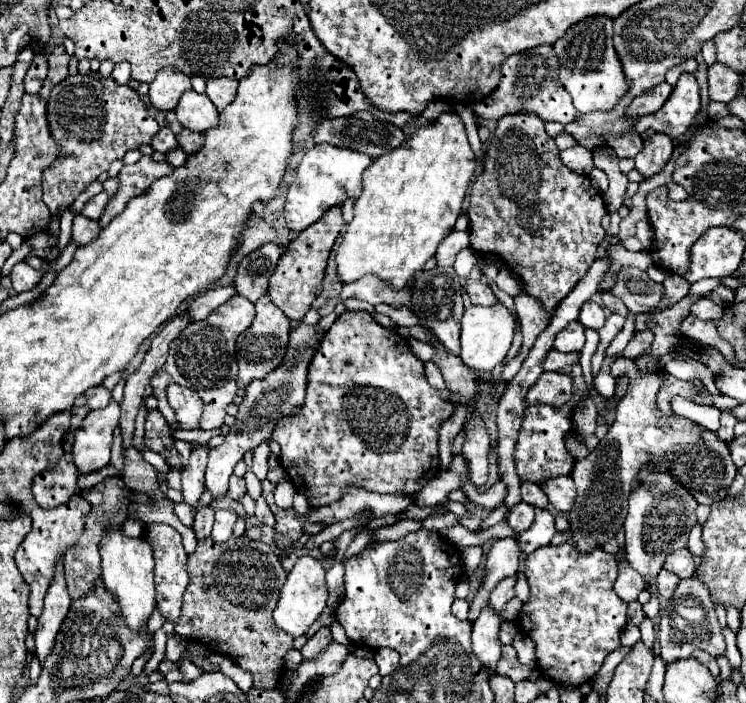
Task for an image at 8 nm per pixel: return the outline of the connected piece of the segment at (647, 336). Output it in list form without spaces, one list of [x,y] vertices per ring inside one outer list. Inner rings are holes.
[[[643,330],[643,332],[635,332],[635,336],[631,338],[631,342],[627,344],[627,348],[623,352],[619,352],[617,356],[629,356],[629,358],[637,358],[641,356],[641,352],[645,348],[649,348],[653,342],[653,334],[649,330]]]

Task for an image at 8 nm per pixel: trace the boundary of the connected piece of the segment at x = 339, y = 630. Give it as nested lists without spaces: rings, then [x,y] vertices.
[[[334,619],[334,621],[332,622],[330,631],[332,638],[335,641],[347,646],[351,653],[355,651],[356,647],[352,645],[353,643],[349,640],[349,638],[347,638],[344,628],[341,626],[337,619]]]

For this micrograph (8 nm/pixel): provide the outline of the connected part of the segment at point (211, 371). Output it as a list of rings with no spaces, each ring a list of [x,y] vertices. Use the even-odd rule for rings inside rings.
[[[241,296],[231,298],[223,306],[219,306],[209,318],[201,322],[189,324],[177,338],[173,338],[169,346],[169,356],[167,362],[157,374],[153,376],[153,394],[159,402],[157,410],[165,416],[165,420],[177,428],[177,422],[173,418],[173,410],[167,402],[167,386],[169,384],[181,384],[185,388],[197,390],[197,394],[203,400],[203,416],[201,416],[201,428],[203,430],[215,430],[223,426],[225,418],[225,408],[233,402],[235,392],[237,392],[237,360],[235,360],[235,340],[237,336],[251,326],[255,318],[255,306]]]

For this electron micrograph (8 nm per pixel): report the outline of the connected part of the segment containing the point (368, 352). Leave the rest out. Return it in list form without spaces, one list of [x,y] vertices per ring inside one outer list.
[[[343,312],[337,322],[327,330],[311,366],[309,366],[309,376],[307,376],[307,396],[305,396],[305,404],[299,410],[297,416],[291,418],[281,418],[277,428],[273,430],[271,440],[275,440],[281,446],[281,456],[279,462],[283,466],[283,470],[289,474],[291,484],[295,486],[295,490],[299,494],[303,494],[309,502],[309,506],[317,508],[317,506],[325,506],[331,502],[337,502],[343,494],[343,488],[347,484],[357,484],[369,492],[379,492],[379,494],[417,494],[425,482],[429,482],[435,472],[438,472],[438,436],[441,424],[453,414],[455,406],[451,402],[441,400],[439,392],[427,382],[425,378],[425,370],[423,370],[423,362],[417,360],[407,344],[407,340],[403,336],[399,336],[395,330],[391,328],[383,328],[379,326],[371,314],[367,312]]]

